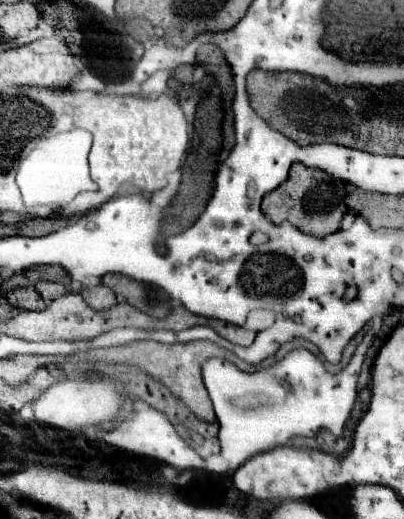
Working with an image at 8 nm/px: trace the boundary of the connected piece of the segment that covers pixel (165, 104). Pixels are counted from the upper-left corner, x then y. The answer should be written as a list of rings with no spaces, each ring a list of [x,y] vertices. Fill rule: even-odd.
[[[41,89],[41,107],[45,107],[47,129],[57,123],[57,119],[69,119],[69,127],[77,123],[77,127],[89,127],[93,133],[93,155],[89,155],[89,163],[93,163],[93,179],[97,179],[101,199],[109,199],[117,193],[123,185],[135,185],[141,191],[157,191],[167,185],[167,177],[179,167],[183,153],[187,151],[189,143],[189,129],[187,129],[187,117],[173,95],[161,95],[157,99],[147,97],[129,97],[129,101],[119,97],[103,97],[93,91],[49,91]]]

